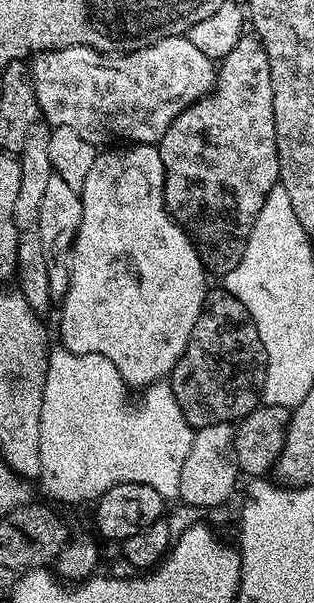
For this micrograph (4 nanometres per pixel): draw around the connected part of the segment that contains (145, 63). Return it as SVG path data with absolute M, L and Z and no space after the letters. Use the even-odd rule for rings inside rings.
M185 35L167 37L149 47L124 53L106 53L90 47L43 51L32 56L31 70L41 119L48 123L50 128L75 129L75 133L79 133L83 141L94 145L105 145L101 143L107 142L108 139L117 139L113 141L124 141L129 145L160 144L171 121L175 121L175 117L179 117L183 109L187 109L198 99L204 99L217 81L214 60L208 59L200 49L195 49L195 45L191 45Z

